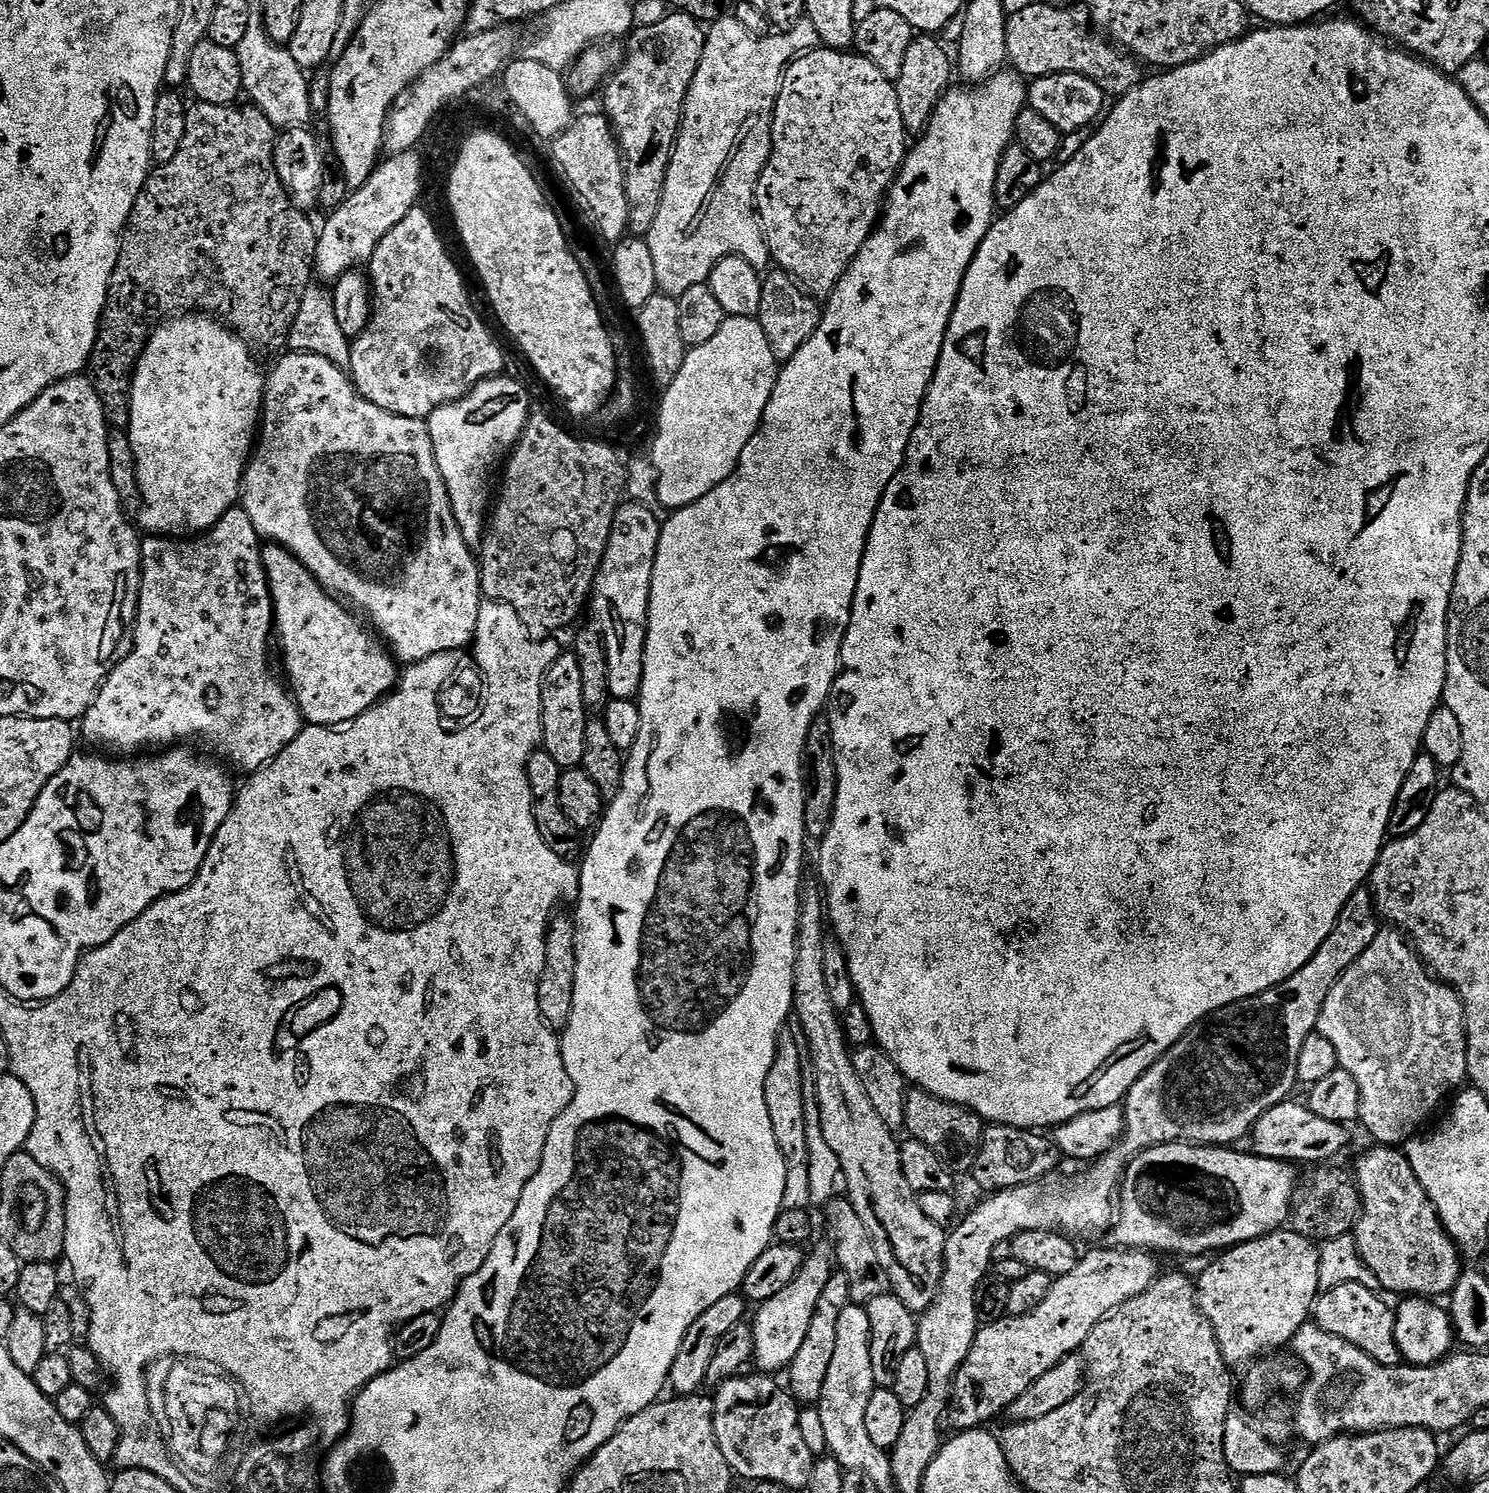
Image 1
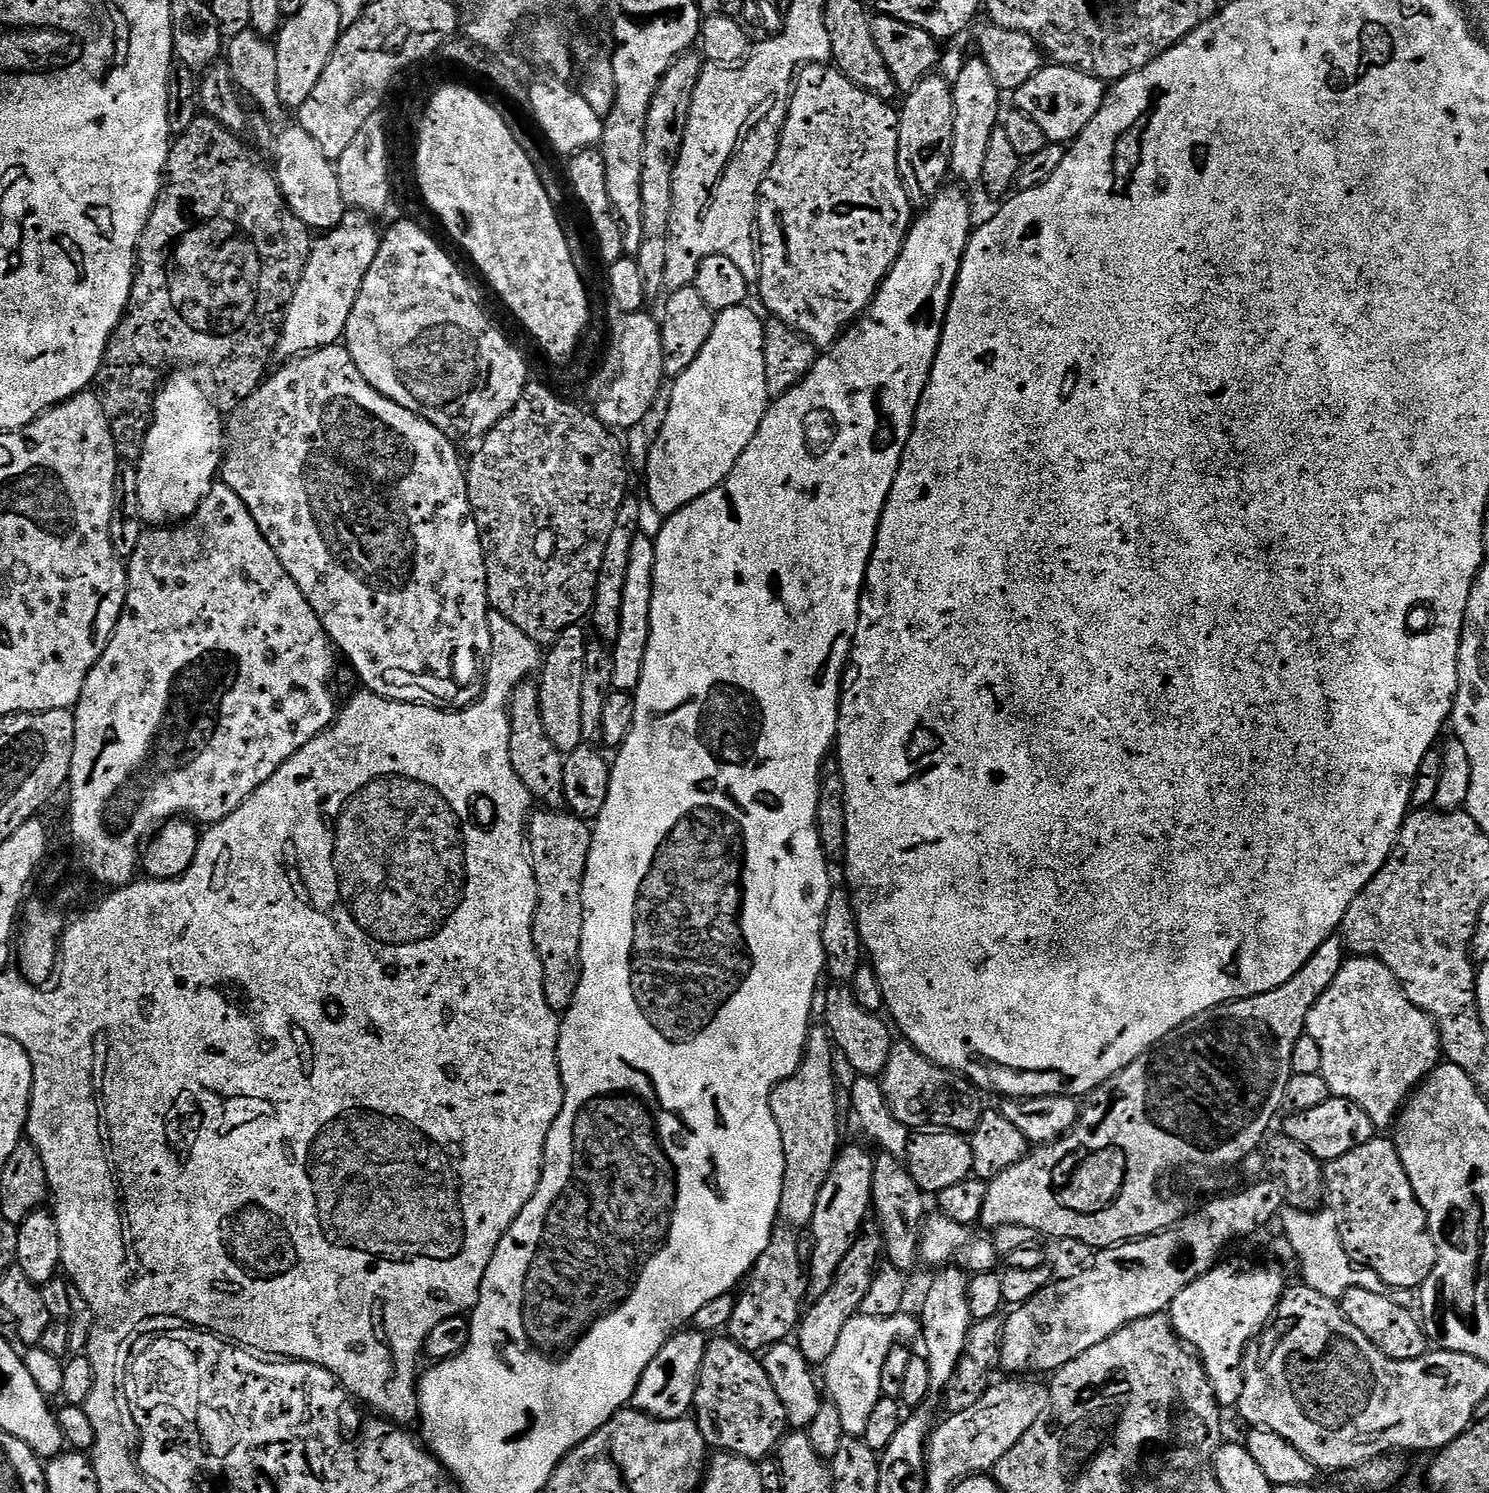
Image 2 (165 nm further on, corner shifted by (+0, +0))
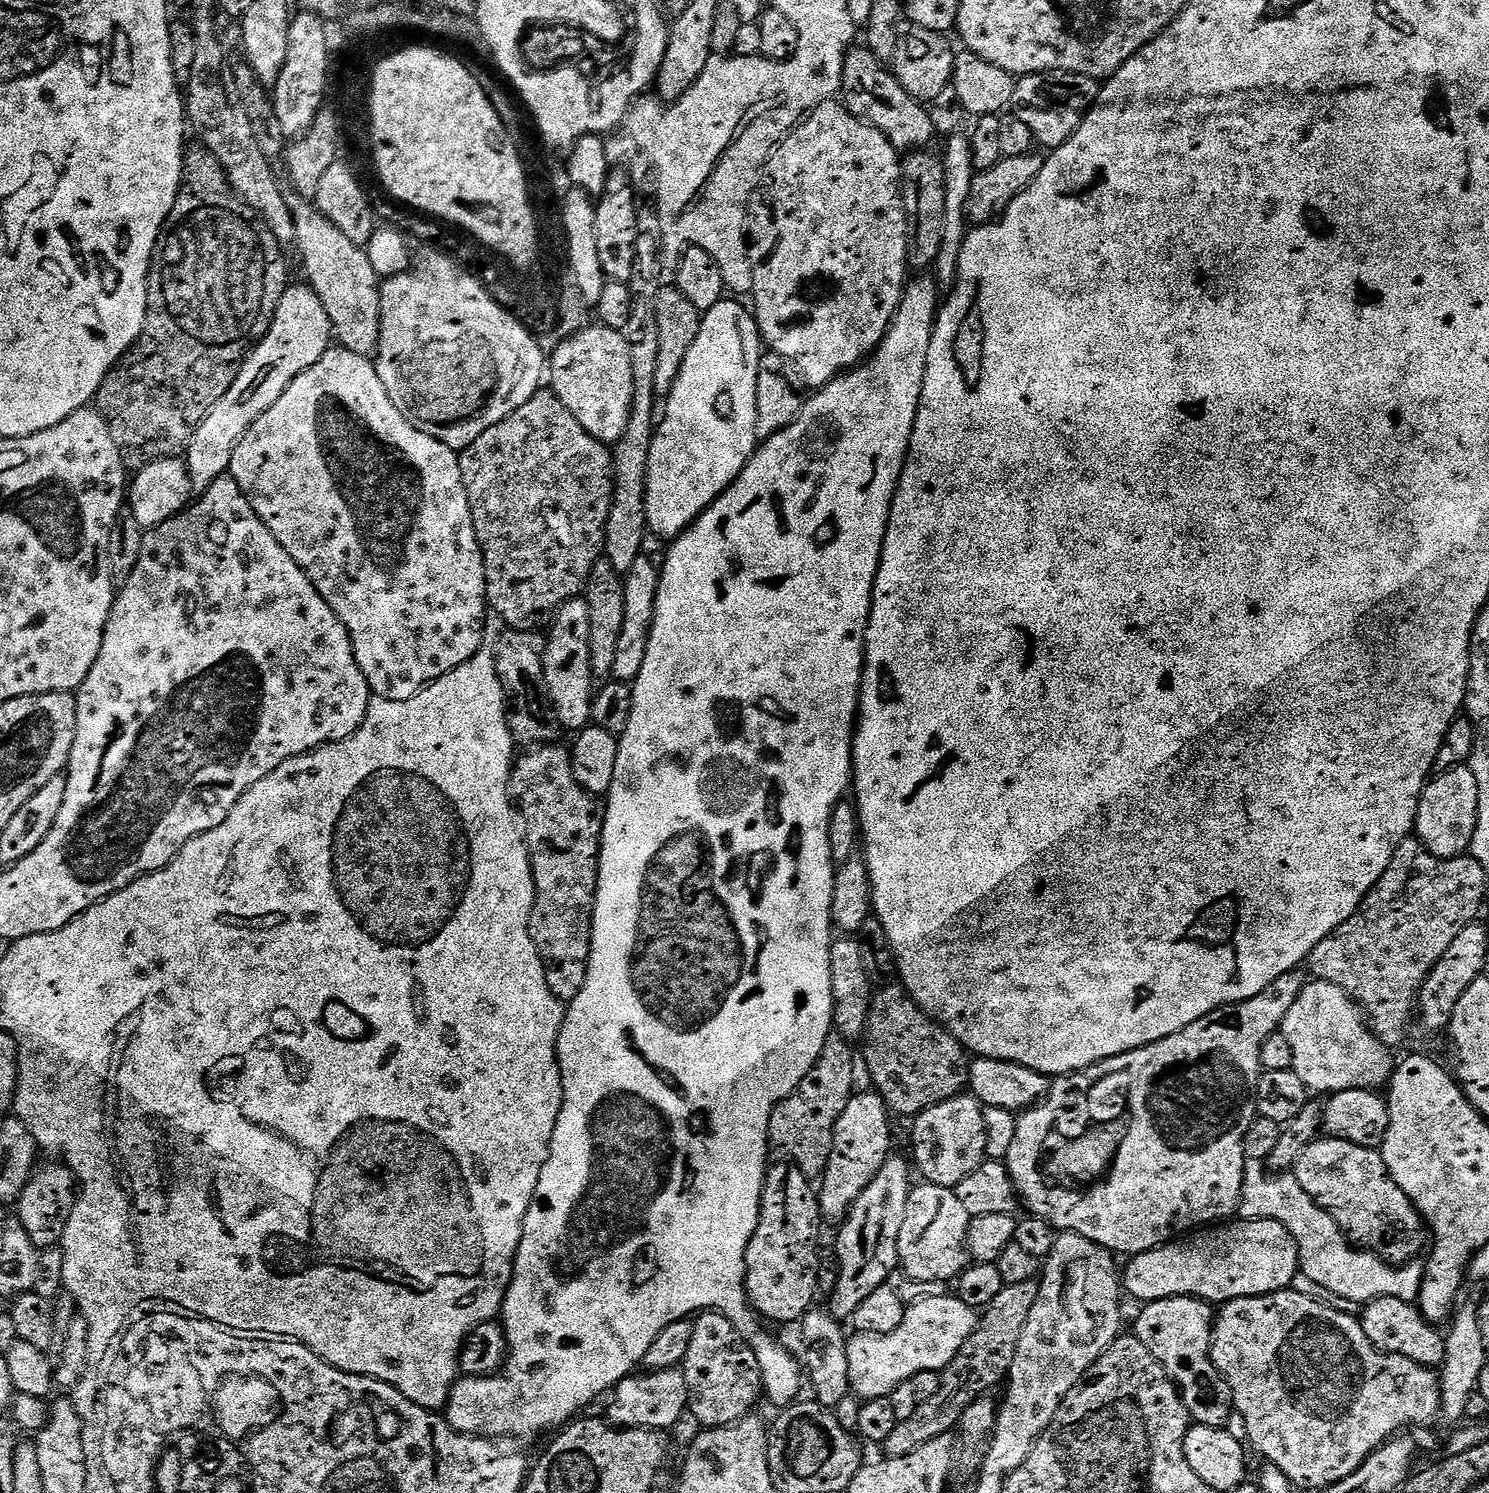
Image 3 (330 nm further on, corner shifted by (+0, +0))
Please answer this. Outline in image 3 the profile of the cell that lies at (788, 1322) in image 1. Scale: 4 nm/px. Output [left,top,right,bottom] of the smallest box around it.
[818,1090,894,1221]

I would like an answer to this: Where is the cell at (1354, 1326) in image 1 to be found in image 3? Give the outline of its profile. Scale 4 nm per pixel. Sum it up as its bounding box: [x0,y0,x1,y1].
[1358,1298,1444,1369]

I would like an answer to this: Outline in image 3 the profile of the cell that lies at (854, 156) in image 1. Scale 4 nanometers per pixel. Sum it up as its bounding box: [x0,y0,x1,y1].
[750,103,910,390]

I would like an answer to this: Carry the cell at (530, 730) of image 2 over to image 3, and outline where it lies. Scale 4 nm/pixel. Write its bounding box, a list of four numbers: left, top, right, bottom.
[496,628,562,749]

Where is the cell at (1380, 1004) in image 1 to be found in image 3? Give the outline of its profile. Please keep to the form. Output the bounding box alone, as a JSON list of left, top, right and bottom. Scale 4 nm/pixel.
[1282,979,1394,1094]

